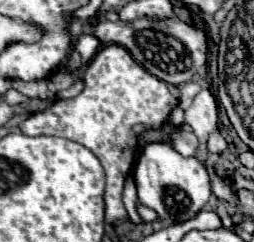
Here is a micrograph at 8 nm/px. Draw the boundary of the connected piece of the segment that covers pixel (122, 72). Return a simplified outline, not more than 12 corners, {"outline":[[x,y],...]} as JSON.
{"outline":[[100,48],[76,98],[20,124],[62,136],[106,170],[106,222],[138,154],[178,100],[126,48]]}

